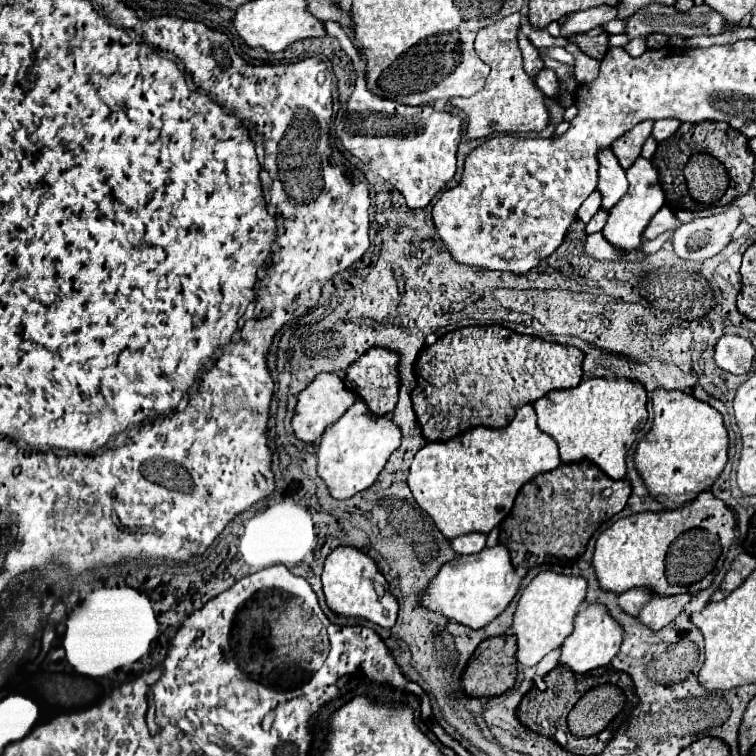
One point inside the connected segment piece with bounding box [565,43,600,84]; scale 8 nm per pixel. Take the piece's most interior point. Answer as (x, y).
(585, 69)

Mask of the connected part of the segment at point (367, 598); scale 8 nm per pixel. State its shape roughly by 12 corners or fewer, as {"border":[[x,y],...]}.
{"border":[[334,548],[322,572],[328,606],[392,628],[398,602],[376,560]]}

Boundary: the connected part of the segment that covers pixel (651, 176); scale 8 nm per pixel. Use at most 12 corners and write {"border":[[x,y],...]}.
{"border":[[648,158],[628,170],[628,192],[602,234],[622,250],[642,248],[644,230],[664,206]]}

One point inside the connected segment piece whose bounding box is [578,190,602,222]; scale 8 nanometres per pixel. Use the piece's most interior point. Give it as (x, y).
(592, 205)

